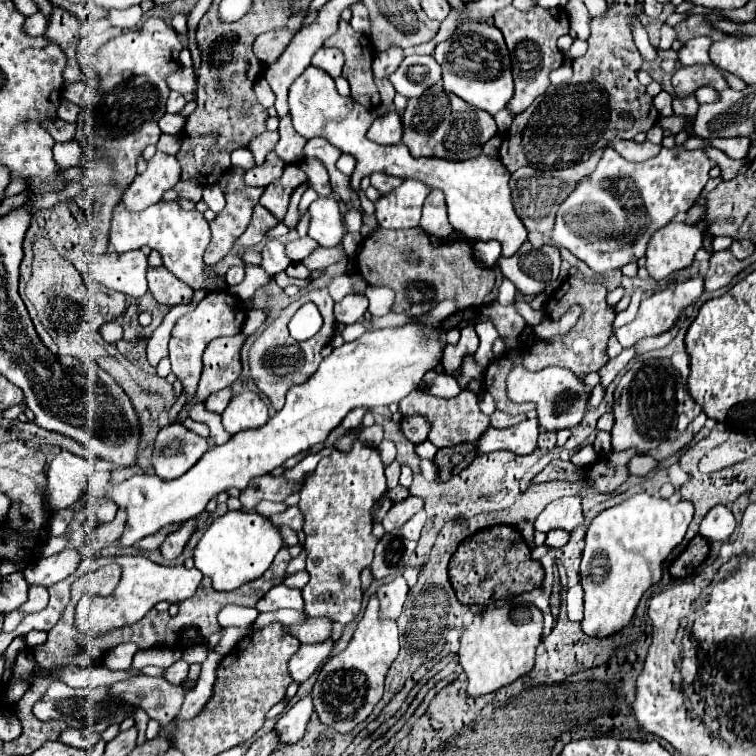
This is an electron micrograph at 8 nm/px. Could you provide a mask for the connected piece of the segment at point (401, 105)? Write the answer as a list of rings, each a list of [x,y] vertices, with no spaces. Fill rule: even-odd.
[[[423,55],[405,57],[399,69],[389,77],[389,81],[397,91],[393,100],[394,106],[398,110],[404,110],[408,99],[419,97],[439,79],[441,79],[441,67],[435,63],[433,57],[423,57]]]

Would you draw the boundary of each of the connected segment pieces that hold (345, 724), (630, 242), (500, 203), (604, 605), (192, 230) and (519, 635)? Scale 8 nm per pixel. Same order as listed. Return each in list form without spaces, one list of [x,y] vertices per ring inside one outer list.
[[[373,593],[349,645],[341,653],[331,657],[319,671],[317,683],[313,687],[313,703],[319,719],[325,725],[335,727],[339,733],[349,733],[361,721],[365,721],[373,707],[383,697],[383,681],[397,653],[399,653],[397,623],[393,619],[381,619],[379,599]]]
[[[605,149],[591,177],[581,179],[571,195],[559,205],[551,241],[569,249],[595,273],[619,269],[641,259],[651,235],[665,227],[677,213],[689,211],[709,181],[711,161],[701,149],[661,149],[659,155],[631,163],[615,149]]]
[[[307,67],[301,77],[297,77],[289,87],[289,115],[293,127],[305,139],[323,137],[339,151],[355,157],[357,165],[351,175],[351,191],[359,193],[359,181],[365,175],[383,171],[387,175],[397,175],[401,179],[419,179],[429,187],[441,189],[447,197],[449,221],[457,233],[473,241],[499,241],[503,245],[503,255],[513,255],[525,241],[527,233],[521,219],[515,215],[509,191],[509,171],[503,167],[499,157],[479,155],[467,161],[447,161],[447,159],[413,159],[409,149],[401,143],[379,145],[365,137],[367,129],[375,121],[375,111],[367,111],[361,103],[351,97],[337,93],[333,77],[317,67]]]
[[[639,493],[611,509],[601,511],[589,525],[585,535],[585,549],[581,559],[581,585],[585,591],[585,617],[581,621],[581,627],[585,635],[591,637],[607,637],[617,631],[621,631],[633,617],[635,607],[639,605],[639,599],[643,593],[661,579],[661,565],[667,559],[667,555],[683,541],[685,531],[693,519],[695,507],[687,503],[685,499],[663,499],[653,497],[647,493]]]
[[[159,201],[141,213],[133,213],[127,211],[125,207],[123,209],[117,207],[113,211],[113,219],[109,227],[109,243],[117,253],[125,253],[149,245],[151,249],[161,253],[163,265],[181,281],[185,281],[193,289],[213,291],[217,289],[217,285],[213,281],[207,281],[205,263],[203,263],[203,253],[209,245],[209,239],[211,239],[209,223],[205,221],[203,213],[197,209],[185,211],[177,201]]]
[[[489,605],[477,613],[473,623],[463,629],[461,649],[457,653],[467,675],[467,695],[481,697],[527,675],[535,665],[535,649],[541,641],[541,629],[543,615],[535,605],[527,607],[527,619],[523,619],[523,623],[511,619],[511,607]]]

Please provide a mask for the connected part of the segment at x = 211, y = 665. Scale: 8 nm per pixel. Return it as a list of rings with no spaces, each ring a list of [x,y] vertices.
[[[209,649],[207,659],[201,663],[199,683],[187,691],[185,701],[181,705],[181,711],[175,719],[193,719],[193,715],[199,715],[199,711],[203,711],[203,707],[211,699],[213,685],[215,685],[215,671],[217,671],[221,659],[223,659],[223,655],[217,655],[217,651]]]

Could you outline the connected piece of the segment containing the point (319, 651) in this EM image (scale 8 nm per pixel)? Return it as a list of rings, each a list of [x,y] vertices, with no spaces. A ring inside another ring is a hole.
[[[327,639],[325,643],[319,643],[319,645],[301,645],[297,655],[293,655],[291,661],[289,661],[291,679],[295,683],[299,683],[299,685],[303,681],[307,681],[315,673],[315,669],[323,661],[327,661],[331,649],[333,649],[333,641],[331,639]]]

